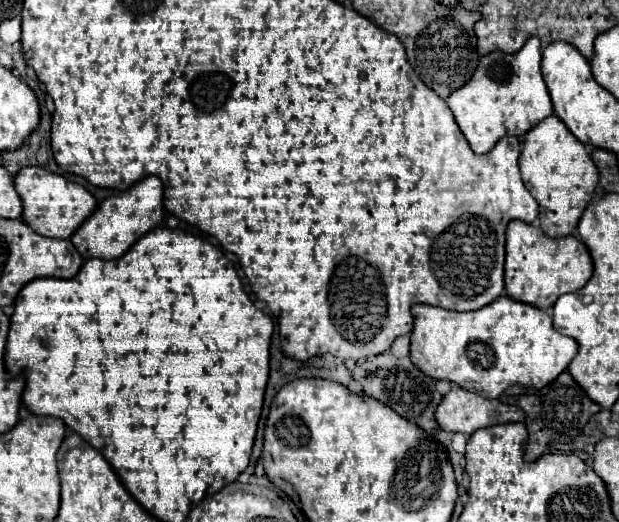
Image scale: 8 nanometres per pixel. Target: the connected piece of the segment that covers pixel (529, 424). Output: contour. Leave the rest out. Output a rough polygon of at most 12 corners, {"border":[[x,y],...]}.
{"border":[[568,372],[518,404],[530,434],[542,452],[590,462],[586,422],[600,406]]}

